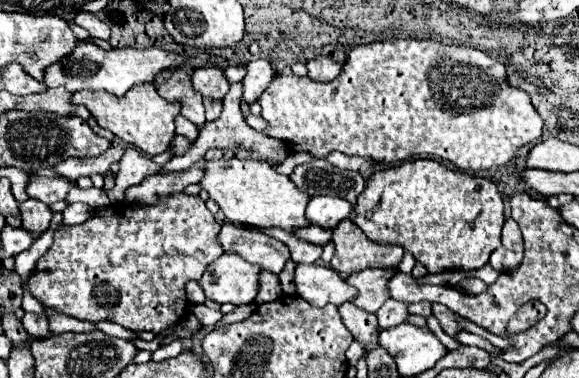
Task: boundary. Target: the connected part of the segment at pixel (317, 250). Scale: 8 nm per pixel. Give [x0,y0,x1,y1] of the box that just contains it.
[258,229,322,263]

